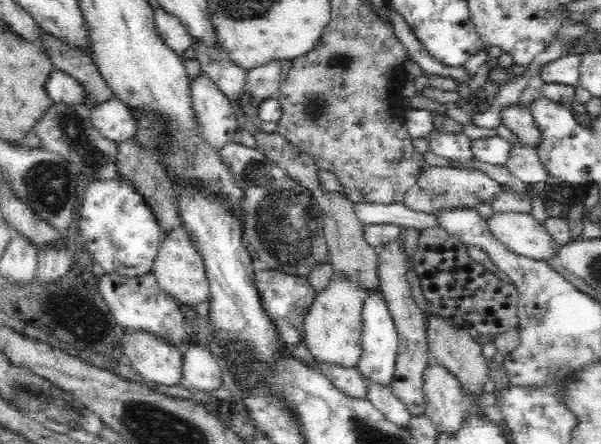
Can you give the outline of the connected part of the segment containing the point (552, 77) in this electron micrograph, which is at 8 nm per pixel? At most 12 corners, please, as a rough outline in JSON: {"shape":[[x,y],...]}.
{"shape":[[565,54],[539,70],[545,84],[579,86],[579,54]]}

